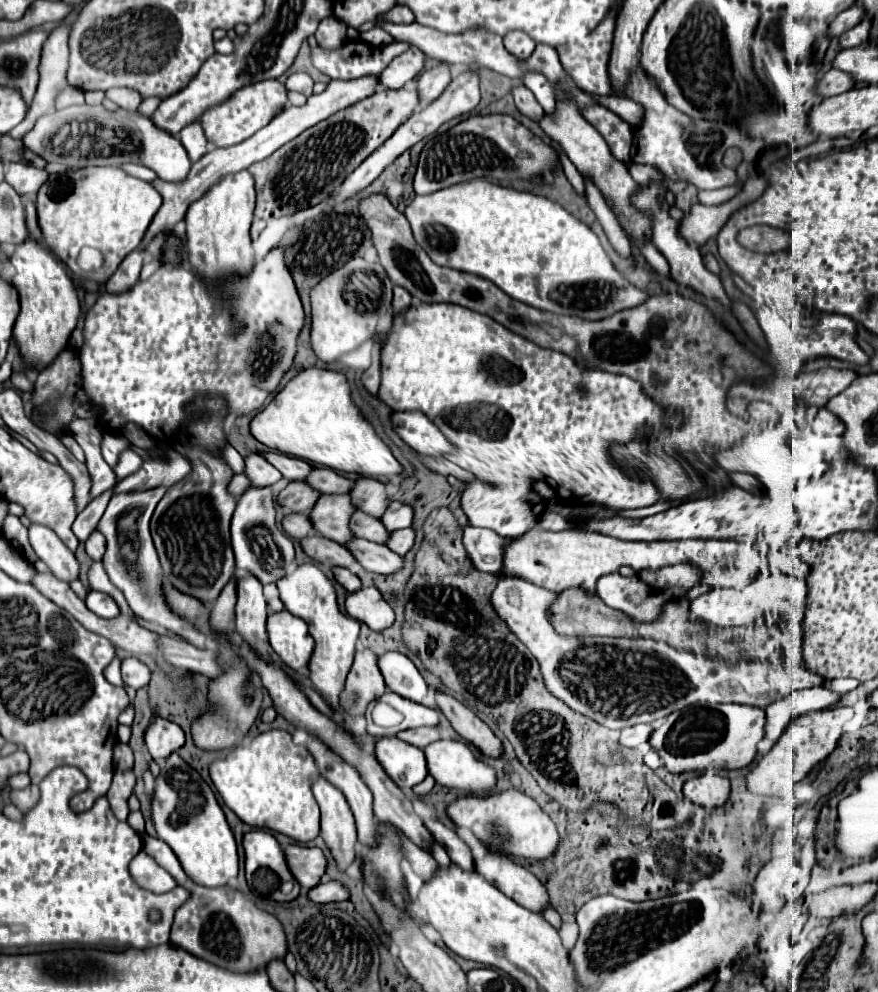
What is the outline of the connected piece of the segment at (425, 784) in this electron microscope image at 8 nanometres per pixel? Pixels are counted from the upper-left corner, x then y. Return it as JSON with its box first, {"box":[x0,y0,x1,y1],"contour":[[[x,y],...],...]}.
{"box":[412,775,436,799],"contour":[[[428,775],[422,783],[418,783],[418,785],[414,785],[414,787],[412,787],[412,795],[414,795],[416,799],[422,799],[424,795],[428,795],[428,793],[430,793],[430,789],[434,787],[434,783],[436,783],[436,781]]]}

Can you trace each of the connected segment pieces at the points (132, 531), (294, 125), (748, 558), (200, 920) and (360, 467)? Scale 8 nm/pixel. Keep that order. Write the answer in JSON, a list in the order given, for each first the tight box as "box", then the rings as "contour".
[{"box":[98,487,208,649],"contour":[[[156,487],[150,491],[142,491],[142,493],[122,493],[110,499],[106,513],[102,515],[98,529],[100,533],[106,537],[108,545],[106,545],[106,553],[102,559],[102,565],[110,577],[110,581],[124,593],[130,609],[134,613],[138,613],[142,619],[158,623],[160,627],[172,631],[174,635],[180,635],[186,643],[198,647],[198,649],[206,649],[208,637],[196,627],[190,625],[184,617],[178,617],[164,601],[162,595],[162,569],[160,569],[160,561],[150,537],[150,517],[154,513],[154,507],[158,505],[158,501],[164,497],[166,487]]]},{"box":[144,75,380,245],"contour":[[[368,75],[368,77],[358,77],[358,79],[350,79],[350,81],[342,81],[342,79],[332,79],[326,87],[324,93],[320,95],[312,95],[308,97],[308,101],[302,105],[302,107],[286,107],[282,113],[278,113],[266,127],[262,127],[258,133],[254,133],[254,137],[238,143],[238,145],[232,145],[232,147],[224,147],[224,149],[212,149],[208,151],[200,161],[192,163],[192,169],[188,173],[188,177],[180,183],[168,183],[168,181],[162,181],[162,179],[154,179],[152,181],[152,187],[162,195],[162,207],[158,209],[158,213],[154,215],[154,221],[150,223],[150,229],[144,237],[144,245],[148,245],[156,235],[172,229],[178,221],[184,219],[188,207],[198,201],[198,197],[202,197],[212,185],[216,185],[222,177],[230,175],[230,173],[238,173],[242,169],[248,169],[252,163],[256,161],[262,161],[266,159],[268,155],[272,155],[276,149],[280,149],[284,143],[292,141],[294,137],[298,137],[304,129],[324,121],[326,117],[346,109],[348,105],[354,105],[366,97],[370,97],[376,87],[380,83],[380,77],[378,75]]]},{"box":[502,529,760,591],"contour":[[[530,529],[528,533],[510,539],[510,543],[504,547],[504,565],[502,573],[510,577],[524,579],[528,583],[534,583],[538,587],[550,589],[550,591],[562,591],[568,587],[584,587],[586,591],[596,591],[596,581],[606,575],[618,571],[620,565],[630,565],[634,571],[640,569],[660,569],[664,565],[676,565],[682,561],[694,561],[698,567],[704,569],[702,583],[712,587],[746,587],[752,583],[754,573],[760,571],[760,557],[758,551],[750,549],[746,543],[736,541],[702,541],[702,539],[680,539],[680,541],[618,541],[608,535],[600,533],[584,533],[584,531],[544,531],[544,529]]]},{"box":[142,835,288,973],"contour":[[[142,835],[144,851],[164,869],[168,871],[180,887],[190,891],[188,901],[176,911],[170,943],[176,947],[194,953],[196,957],[214,963],[222,969],[230,969],[234,973],[250,973],[258,969],[266,969],[266,965],[274,959],[284,959],[288,945],[286,935],[278,919],[262,909],[258,909],[250,899],[246,899],[240,891],[232,887],[202,887],[186,877],[176,855],[162,839],[154,839],[150,835]]]},{"box":[250,367,402,479],"contour":[[[310,367],[310,369],[304,369],[298,375],[294,375],[286,383],[286,387],[280,389],[276,393],[276,397],[260,413],[256,413],[252,417],[250,433],[260,443],[264,443],[266,447],[270,447],[278,453],[300,457],[300,459],[304,459],[312,465],[330,467],[334,471],[346,471],[346,473],[356,473],[356,475],[374,477],[374,479],[398,475],[402,471],[402,467],[398,465],[398,461],[394,459],[390,449],[376,437],[372,425],[364,421],[364,417],[360,415],[360,411],[352,403],[350,387],[348,387],[346,377],[342,373],[336,373],[336,371]]]}]

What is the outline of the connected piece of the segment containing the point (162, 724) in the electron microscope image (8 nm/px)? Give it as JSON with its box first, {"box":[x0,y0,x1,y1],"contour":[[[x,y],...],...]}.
{"box":[144,717,184,763],"contour":[[[156,717],[146,729],[144,739],[146,739],[146,747],[152,759],[160,763],[184,745],[184,731],[176,723]]]}

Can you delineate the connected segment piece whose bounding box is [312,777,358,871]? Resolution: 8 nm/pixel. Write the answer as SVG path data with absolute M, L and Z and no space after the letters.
M324 777L312 785L312 791L320 805L320 837L330 849L338 869L346 871L354 863L358 851L354 815L342 793Z

